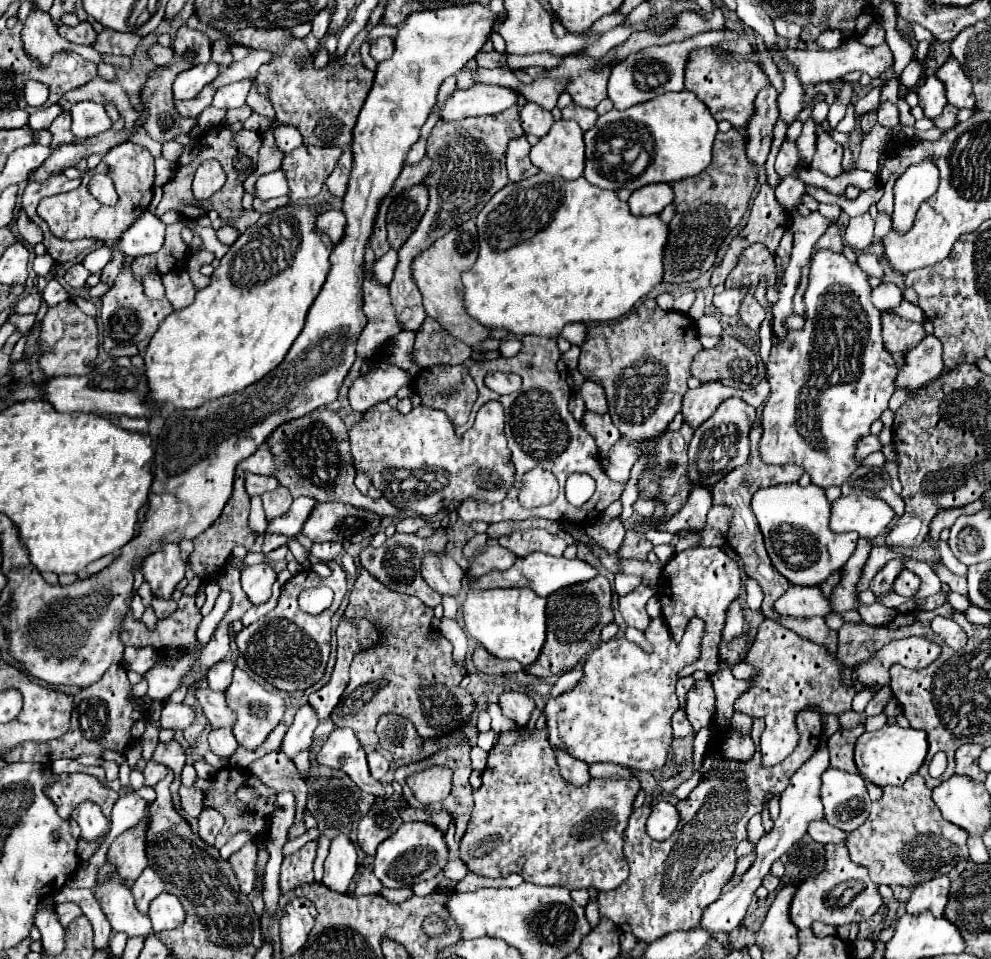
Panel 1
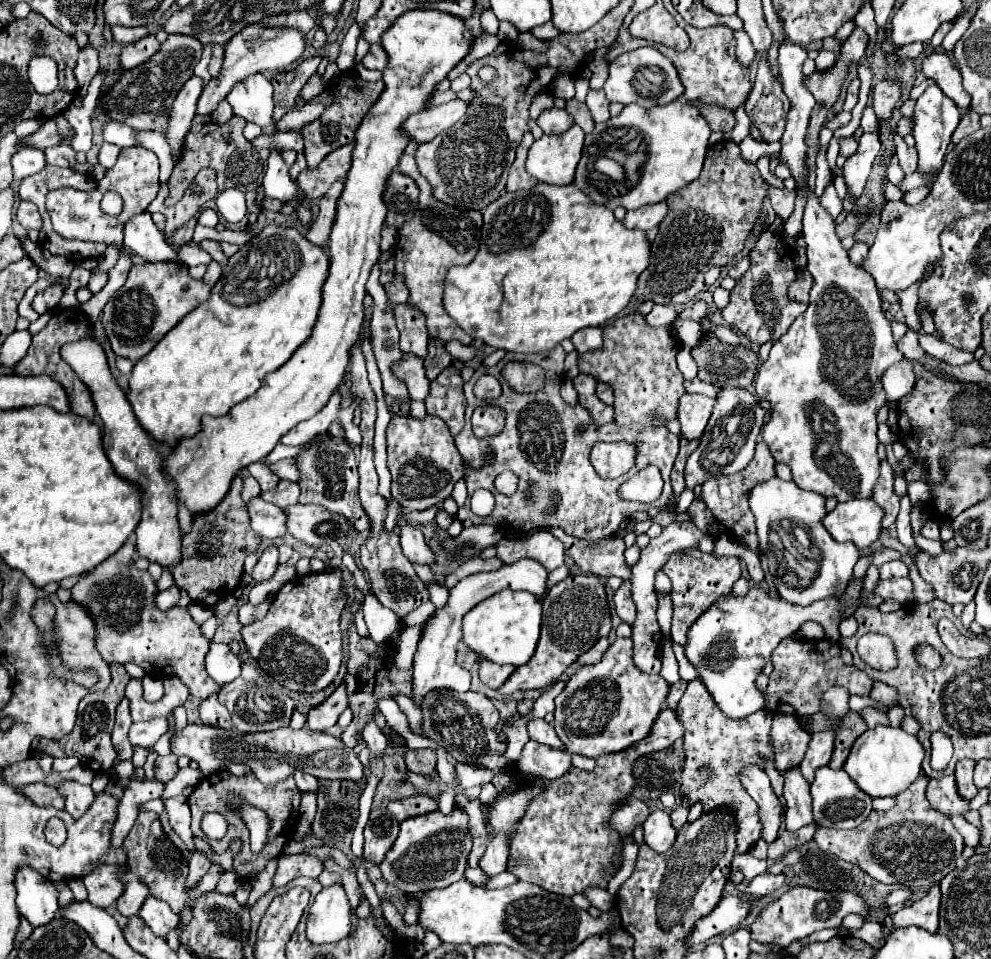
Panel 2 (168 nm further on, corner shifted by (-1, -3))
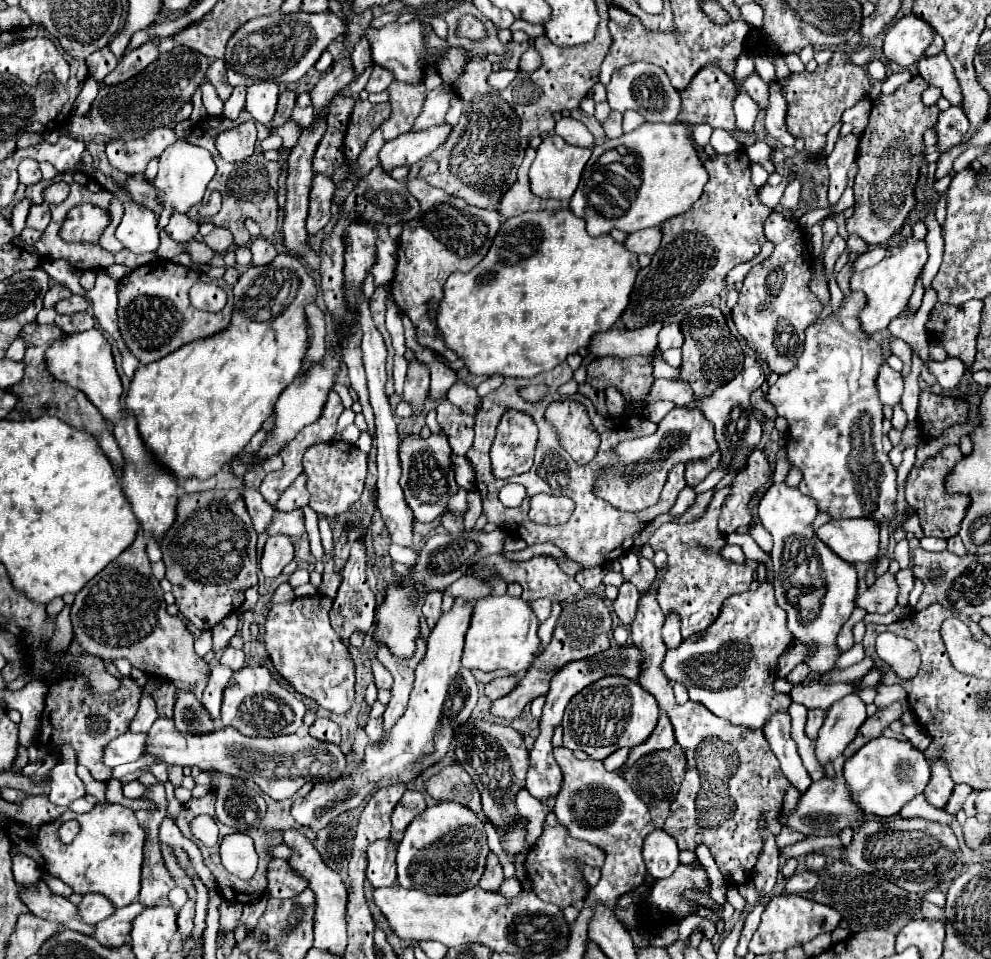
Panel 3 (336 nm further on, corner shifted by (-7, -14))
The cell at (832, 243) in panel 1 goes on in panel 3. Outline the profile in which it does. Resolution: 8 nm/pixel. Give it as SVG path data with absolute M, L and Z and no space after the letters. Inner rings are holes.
M913 75L909 83L873 101L869 125L859 139L859 173L855 177L857 207L853 217L847 219L847 233L859 235L867 245L881 245L893 237L915 203L913 189L919 169L925 165L923 131L933 127L939 115L937 105L925 107L921 103L921 93L927 87L919 75Z

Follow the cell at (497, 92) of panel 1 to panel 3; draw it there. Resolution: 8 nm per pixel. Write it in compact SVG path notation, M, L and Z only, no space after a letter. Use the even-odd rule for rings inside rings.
M441 123L423 131L409 131L399 135L397 139L385 143L385 147L379 151L379 161L387 171L397 165L413 165L431 155L441 143L445 143L451 131L453 125Z

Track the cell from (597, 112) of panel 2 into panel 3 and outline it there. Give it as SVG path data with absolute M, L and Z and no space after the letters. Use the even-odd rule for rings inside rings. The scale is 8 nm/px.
M617 111L609 113L609 117L603 121L603 129L605 129L607 137L619 137L619 135L623 135L623 131L621 131L621 119L623 119L623 115L617 113Z

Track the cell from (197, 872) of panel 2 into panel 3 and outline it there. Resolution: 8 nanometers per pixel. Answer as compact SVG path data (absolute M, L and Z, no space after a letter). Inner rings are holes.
M187 899L187 903L181 907L181 911L179 911L179 919L177 919L181 937L189 937L189 935L191 935L191 929L193 929L193 917L195 917L195 899Z

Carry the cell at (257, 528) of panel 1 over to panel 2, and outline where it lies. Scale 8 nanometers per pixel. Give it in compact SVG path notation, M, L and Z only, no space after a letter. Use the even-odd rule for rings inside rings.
M241 470L241 478L243 478L243 500L251 500L253 496L259 496L261 494L261 488L257 484L257 480L247 472L247 470Z

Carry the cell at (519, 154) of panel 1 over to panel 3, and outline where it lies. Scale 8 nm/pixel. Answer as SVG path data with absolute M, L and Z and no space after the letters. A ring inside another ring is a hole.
M529 147L525 151L525 159L517 171L517 183L503 195L501 199L501 215L507 219L507 217L513 217L513 215L519 215L523 211L539 211L539 209L557 209L561 207L563 203L561 201L555 201L555 199L537 199L537 195L531 193L531 187L529 187L529 177L527 177L527 171L529 171L529 165L533 163L535 159L535 149Z

